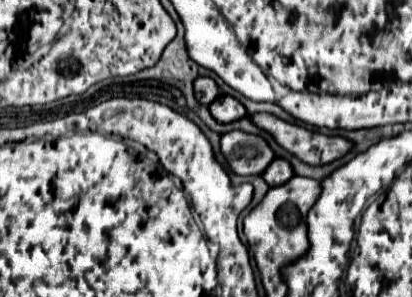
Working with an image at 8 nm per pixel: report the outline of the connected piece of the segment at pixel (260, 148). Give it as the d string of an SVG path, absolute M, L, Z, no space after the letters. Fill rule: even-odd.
M229 131L221 137L221 151L237 175L261 175L275 159L275 151L261 135Z

